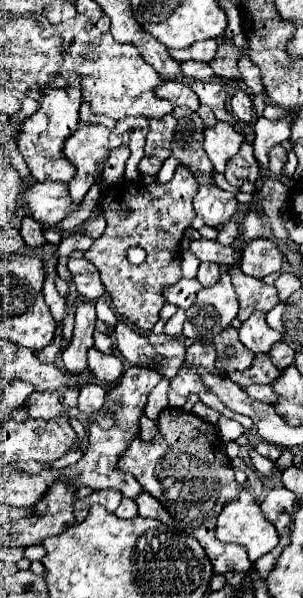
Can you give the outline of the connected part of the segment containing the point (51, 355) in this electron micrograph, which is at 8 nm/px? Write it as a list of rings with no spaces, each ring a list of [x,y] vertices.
[[[61,328],[55,330],[55,340],[51,342],[51,346],[35,352],[35,356],[45,362],[55,362],[59,358],[59,354],[61,354]]]

